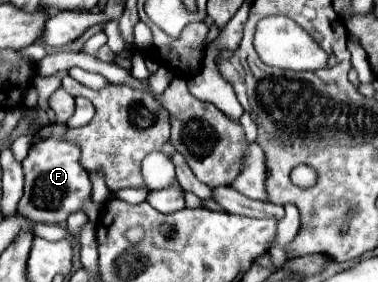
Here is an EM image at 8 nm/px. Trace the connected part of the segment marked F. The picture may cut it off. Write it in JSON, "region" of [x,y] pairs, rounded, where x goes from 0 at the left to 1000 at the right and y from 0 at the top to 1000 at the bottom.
{"region":[[[167,479],[156,493],[114,493],[103,507],[93,507],[77,528],[77,550],[61,564],[61,606],[66,606],[66,684],[50,713],[50,755],[66,762],[77,784],[87,791],[172,791],[177,770],[198,748],[225,748],[235,762],[241,791],[262,784],[267,762],[267,734],[257,720],[241,713],[241,642],[235,642],[235,613],[220,599],[220,585],[209,578],[214,564],[214,528],[209,514],[193,514],[188,500],[177,500]]]}

